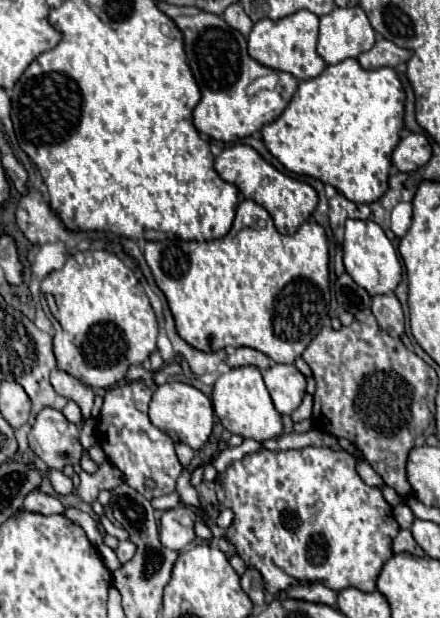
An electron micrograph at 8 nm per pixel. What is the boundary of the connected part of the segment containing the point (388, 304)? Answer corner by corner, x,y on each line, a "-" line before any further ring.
394,293
376,295
372,299
372,313
378,321
378,327
392,337
402,337
404,333
404,313
400,301

